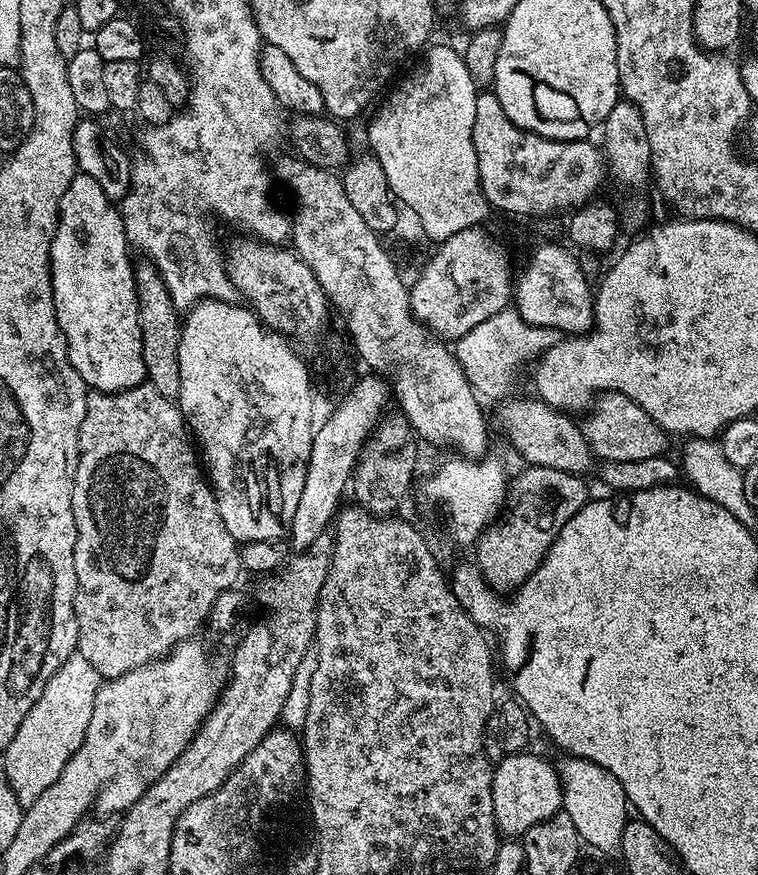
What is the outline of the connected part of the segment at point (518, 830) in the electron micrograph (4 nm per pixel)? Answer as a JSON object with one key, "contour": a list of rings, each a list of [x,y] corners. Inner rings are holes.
{"contour":[[[531,751],[514,752],[505,755],[500,764],[492,770],[492,797],[496,831],[508,838],[523,837],[530,826],[549,820],[555,812],[561,811],[564,792],[560,787],[560,773],[540,756],[531,756]]]}

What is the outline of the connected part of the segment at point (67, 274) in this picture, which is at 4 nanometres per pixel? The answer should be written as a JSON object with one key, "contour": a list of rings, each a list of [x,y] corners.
{"contour":[[[77,174],[66,186],[66,192],[60,199],[60,217],[56,231],[52,233],[50,246],[50,266],[54,310],[58,326],[66,338],[68,357],[74,370],[78,370],[82,382],[92,392],[125,392],[146,380],[134,260],[128,257],[128,252],[130,253],[130,245],[119,207],[108,197],[106,190],[102,190],[102,186],[94,182],[94,178]]]}

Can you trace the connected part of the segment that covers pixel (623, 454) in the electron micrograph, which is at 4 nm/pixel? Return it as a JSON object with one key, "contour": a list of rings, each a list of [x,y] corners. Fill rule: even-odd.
{"contour":[[[605,392],[595,401],[595,406],[592,413],[589,411],[583,417],[585,420],[582,431],[588,449],[597,461],[642,462],[643,459],[663,456],[669,451],[669,433],[656,425],[650,416],[630,398],[626,398],[623,392]]]}

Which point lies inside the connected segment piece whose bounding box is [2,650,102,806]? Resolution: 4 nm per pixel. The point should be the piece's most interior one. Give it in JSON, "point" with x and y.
{"point":[49,736]}

